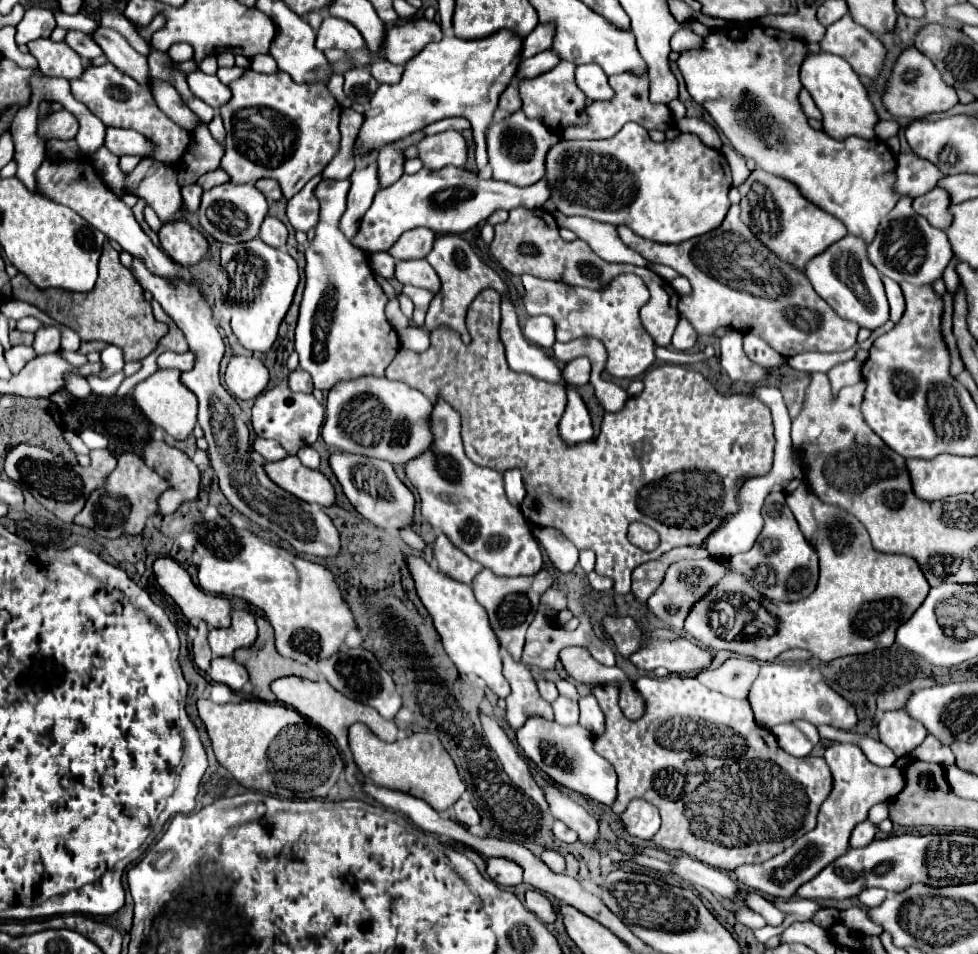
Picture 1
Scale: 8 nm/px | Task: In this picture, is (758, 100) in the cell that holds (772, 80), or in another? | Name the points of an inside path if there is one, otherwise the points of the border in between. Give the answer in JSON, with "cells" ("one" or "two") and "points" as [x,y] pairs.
{"cells":"one","points":[[762,88]]}

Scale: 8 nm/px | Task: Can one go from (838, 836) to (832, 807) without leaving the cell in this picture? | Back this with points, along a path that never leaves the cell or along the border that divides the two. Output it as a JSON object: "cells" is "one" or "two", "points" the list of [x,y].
{"cells":"one","points":[[836,822]]}

